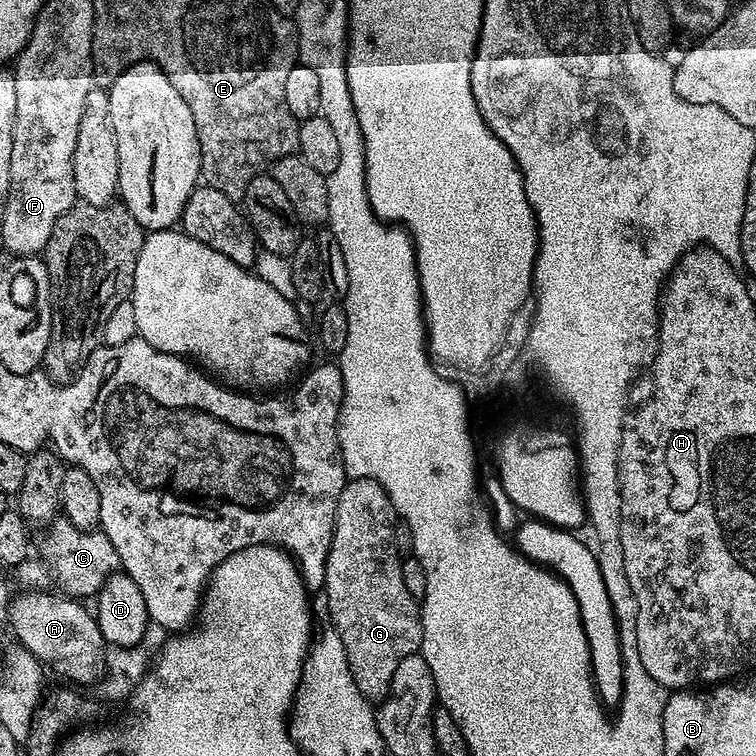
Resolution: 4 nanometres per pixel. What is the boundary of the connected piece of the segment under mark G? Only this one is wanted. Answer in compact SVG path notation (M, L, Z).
M348 480L342 494L336 500L334 534L330 542L330 554L326 558L326 578L322 595L328 599L330 627L342 638L346 650L348 669L358 686L358 690L370 702L379 702L387 696L394 670L398 662L407 656L415 656L422 642L422 618L420 604L406 590L402 579L402 559L396 549L396 529L398 517L386 490L373 480Z

